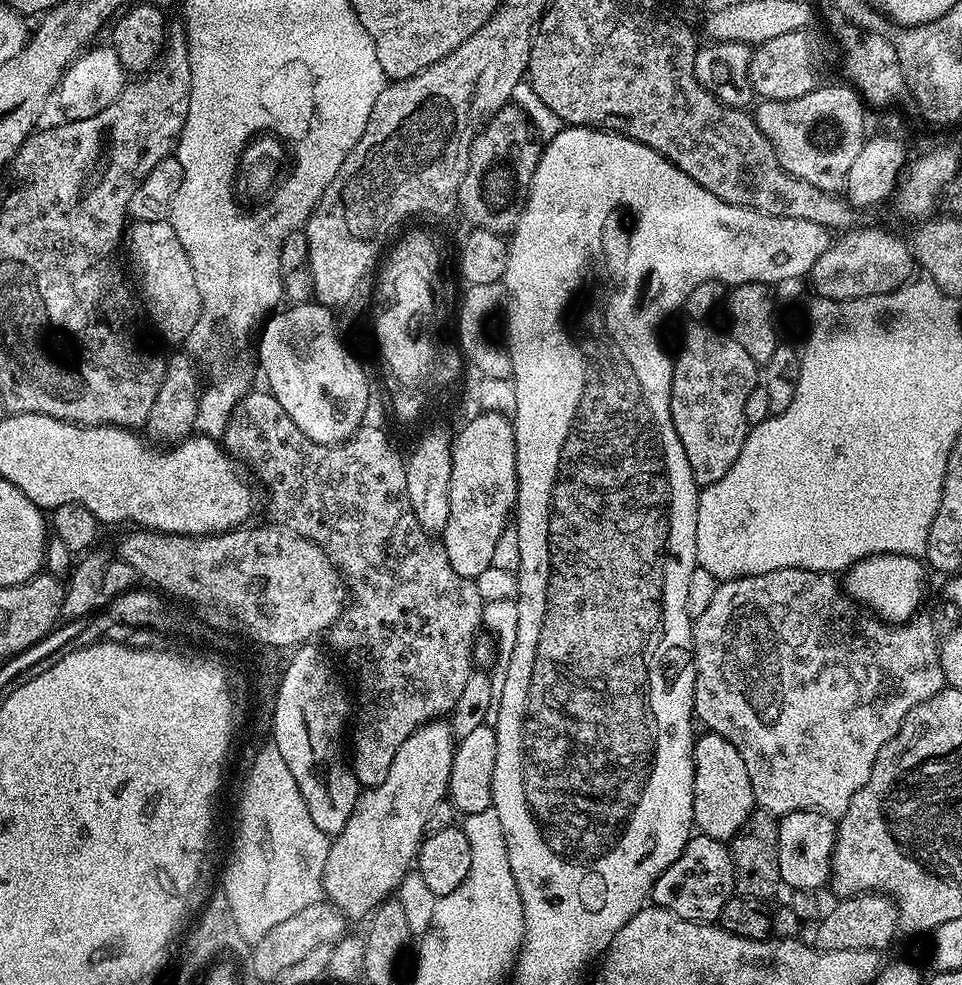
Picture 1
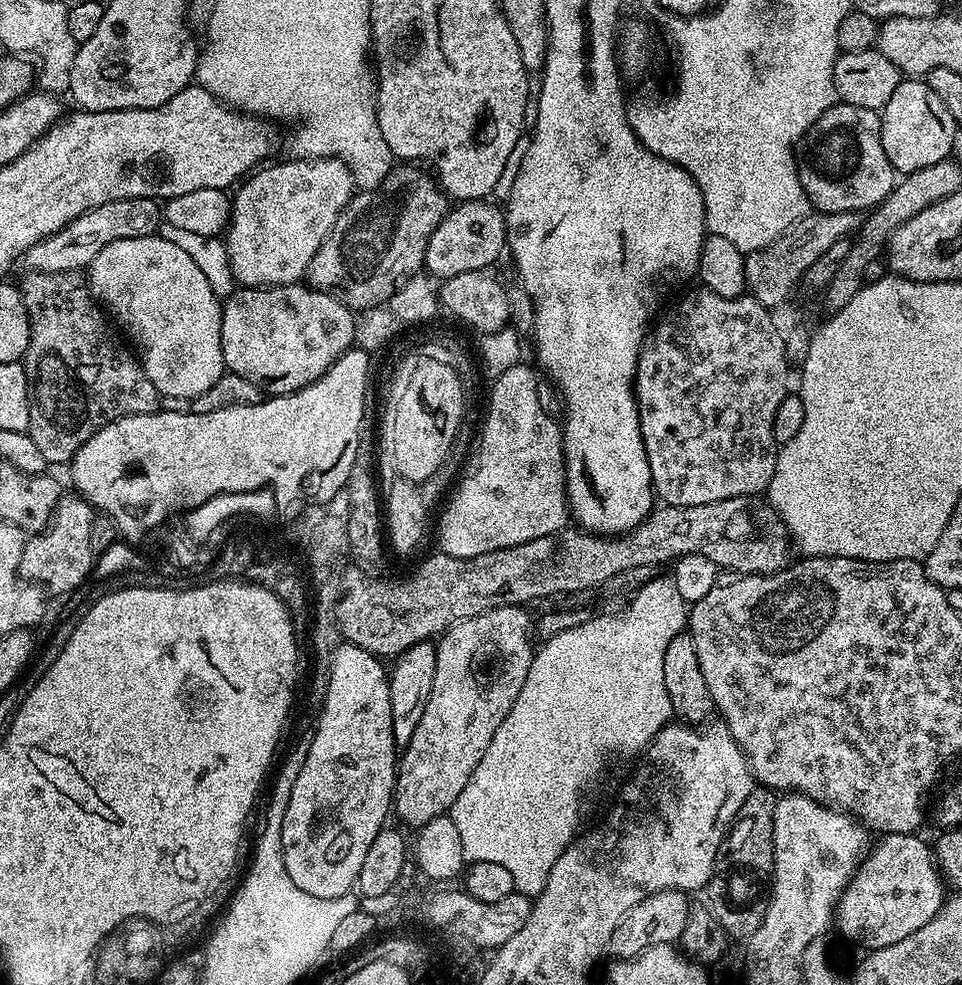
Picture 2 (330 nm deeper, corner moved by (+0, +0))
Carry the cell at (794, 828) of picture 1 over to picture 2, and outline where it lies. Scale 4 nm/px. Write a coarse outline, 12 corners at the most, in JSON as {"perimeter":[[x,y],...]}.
{"perimeter":[[919,835],[873,843],[836,901],[835,931],[894,946],[946,899]]}

